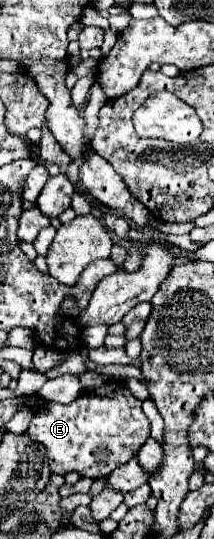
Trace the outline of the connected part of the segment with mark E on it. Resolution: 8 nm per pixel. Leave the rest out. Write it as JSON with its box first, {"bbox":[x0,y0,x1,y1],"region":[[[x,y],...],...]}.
{"bbox":[26,382,150,480],"region":[[[106,382],[100,388],[92,388],[82,392],[74,402],[70,404],[50,404],[44,412],[36,414],[26,430],[32,440],[40,442],[46,446],[48,452],[48,466],[54,474],[68,474],[68,472],[78,472],[80,476],[88,476],[92,480],[96,478],[106,478],[114,468],[120,464],[126,464],[146,442],[150,436],[150,420],[142,412],[142,400],[134,398],[130,390],[124,384],[116,382]]]}

